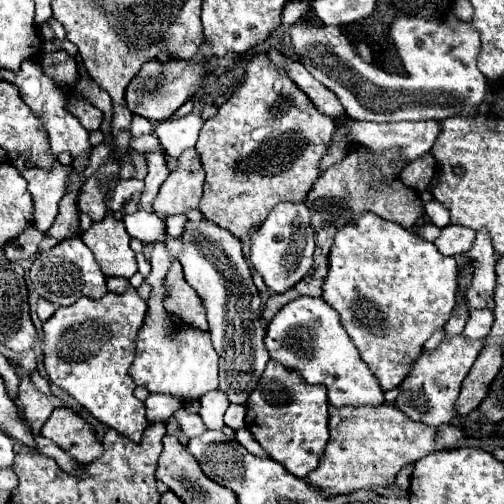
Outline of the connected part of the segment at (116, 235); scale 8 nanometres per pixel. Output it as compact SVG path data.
M106 214L104 220L92 222L80 238L92 250L104 276L132 278L138 272L134 252L130 250L130 236L120 216Z

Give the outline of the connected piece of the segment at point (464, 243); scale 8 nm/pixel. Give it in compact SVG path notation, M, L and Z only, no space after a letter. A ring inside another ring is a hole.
M446 226L442 228L442 234L434 244L444 256L458 256L472 248L474 238L476 238L476 232L472 232L466 226Z

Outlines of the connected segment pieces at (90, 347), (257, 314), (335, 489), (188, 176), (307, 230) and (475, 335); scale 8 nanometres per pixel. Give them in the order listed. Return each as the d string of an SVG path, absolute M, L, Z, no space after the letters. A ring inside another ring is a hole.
M128 286L122 294L108 292L100 300L80 298L72 306L62 306L44 322L44 368L52 384L68 392L94 418L140 442L148 426L144 404L134 398L134 380L128 368L134 360L134 338L146 316L146 302Z
M188 224L182 234L184 250L178 256L186 282L196 290L208 316L214 350L220 356L220 386L234 404L246 404L250 392L270 360L264 348L266 324L262 320L260 292L252 282L250 268L242 258L242 242L216 224Z
M384 404L378 408L372 408L372 406L332 408L330 406L328 428L330 428L330 440L320 458L320 466L312 474L308 474L308 482L326 496L338 496L338 494L350 494L356 490L372 490L376 486L388 486L388 482L396 478L402 466L416 462L434 450L458 448L462 446L462 440L464 440L464 432L458 426L444 424L440 428L432 428L432 426L414 422L408 416L404 416L404 412L400 412L394 404Z
M188 148L180 158L176 170L170 172L160 192L156 194L156 202L152 208L158 216L170 214L186 214L192 208L198 208L204 186L204 170L198 160L198 152Z
M304 202L276 204L266 222L252 234L250 262L262 274L266 286L276 294L286 292L308 274L308 270L312 268L312 254L314 230L310 226L310 210L304 206Z
M484 308L484 310L472 310L470 318L466 322L466 328L462 332L462 336L468 340L484 340L490 334L490 328L494 324L494 314L492 310Z

